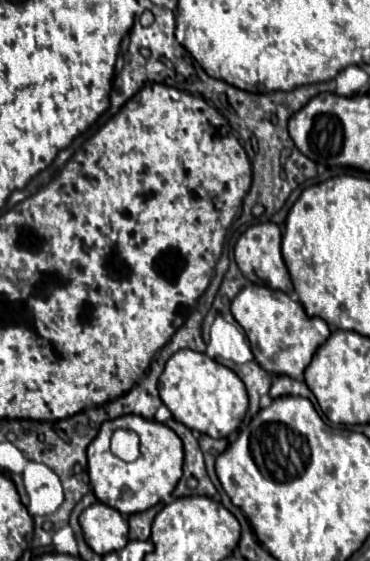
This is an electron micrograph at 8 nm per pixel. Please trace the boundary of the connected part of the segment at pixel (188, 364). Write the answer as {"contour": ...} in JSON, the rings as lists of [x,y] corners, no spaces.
{"contour":[[[182,349],[168,359],[160,375],[158,391],[176,421],[214,439],[228,437],[236,431],[248,411],[248,395],[240,377],[232,369],[208,359],[206,353],[190,349]]]}

